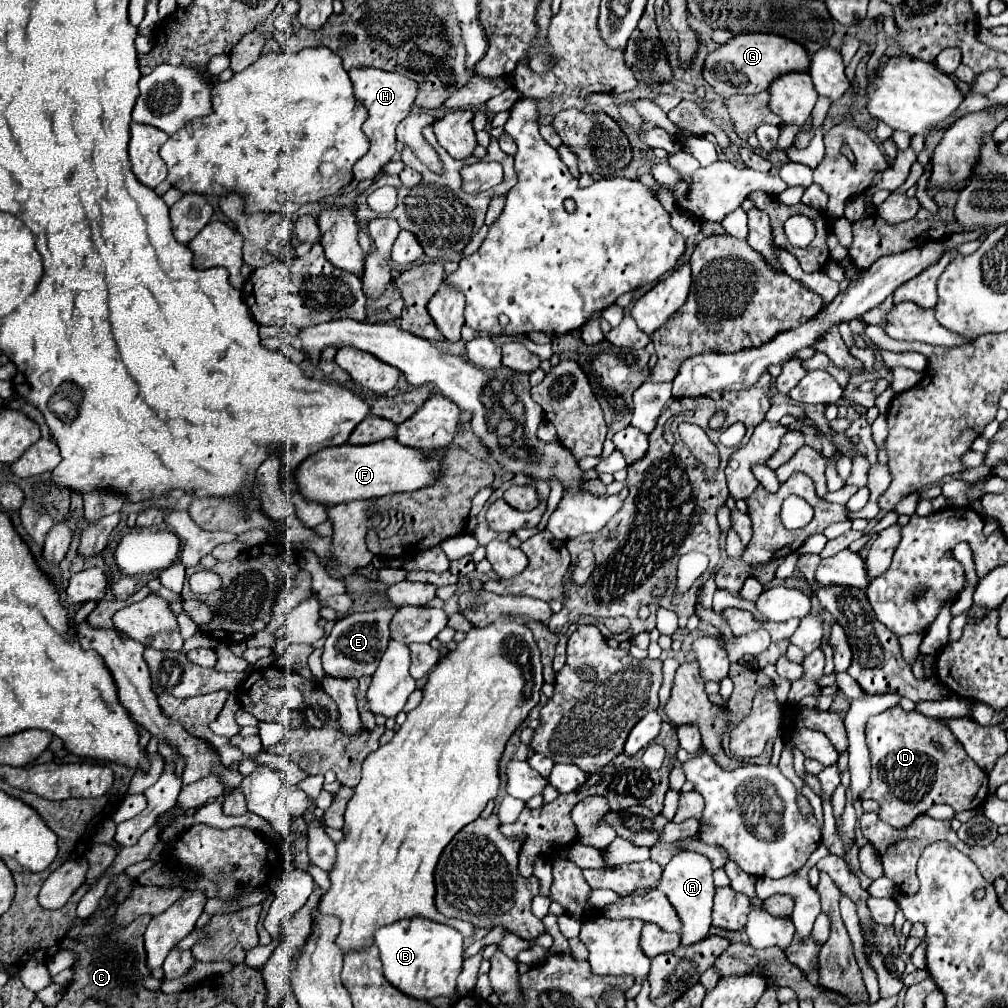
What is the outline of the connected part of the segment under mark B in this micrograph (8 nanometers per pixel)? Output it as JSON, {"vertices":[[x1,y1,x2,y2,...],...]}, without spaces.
{"vertices":[[411,918,379,928,373,934,383,960,385,978,405,996,433,1000,437,996,457,996,455,984,463,970,463,936,455,928,427,918]]}

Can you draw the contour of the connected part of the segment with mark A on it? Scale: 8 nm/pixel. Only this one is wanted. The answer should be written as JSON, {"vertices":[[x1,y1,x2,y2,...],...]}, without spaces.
{"vertices":[[679,852,673,856,673,860,665,866,663,878,659,882,659,890,669,898,673,908,677,910,677,916,681,920,681,946,691,946,709,936,711,928,711,906,713,906,713,870,711,862,697,852]]}

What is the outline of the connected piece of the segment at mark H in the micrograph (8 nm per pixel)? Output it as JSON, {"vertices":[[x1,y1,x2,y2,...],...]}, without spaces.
{"vertices":[[353,68,353,70,349,70,349,76,353,82,355,100,363,108,367,108,367,114,369,114,363,124,363,132,365,132,367,140,371,142,369,152,353,166,353,178,357,182,367,180,367,178,373,180,395,154,395,128,411,112,413,100,417,96,417,84,401,74,383,72,379,68]]}

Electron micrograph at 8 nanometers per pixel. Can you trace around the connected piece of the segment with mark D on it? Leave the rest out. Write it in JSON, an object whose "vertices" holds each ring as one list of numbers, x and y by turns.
{"vertices":[[901,706,889,708,867,720,867,748,871,752,871,784,861,794,861,800,877,800,881,804,881,820,893,828,909,824,915,816,927,812,933,804,949,804,955,812,979,808,987,796,987,774,965,754,959,740,937,718,927,718,917,710,905,712]]}

